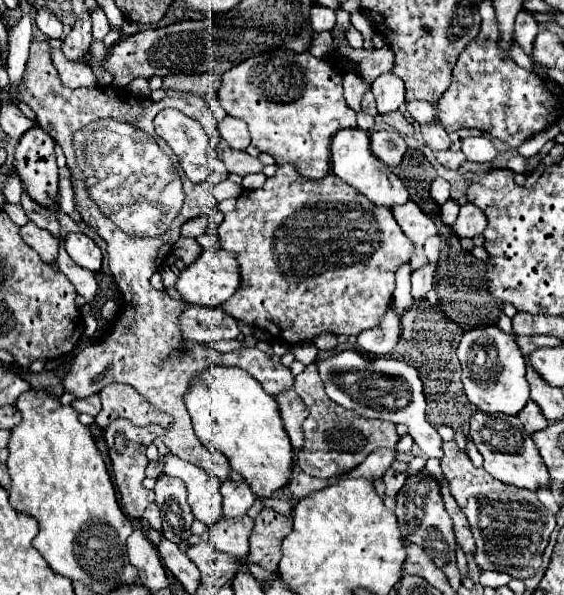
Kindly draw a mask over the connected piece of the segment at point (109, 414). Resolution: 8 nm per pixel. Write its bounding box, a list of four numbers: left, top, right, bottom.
[96,383,172,427]

